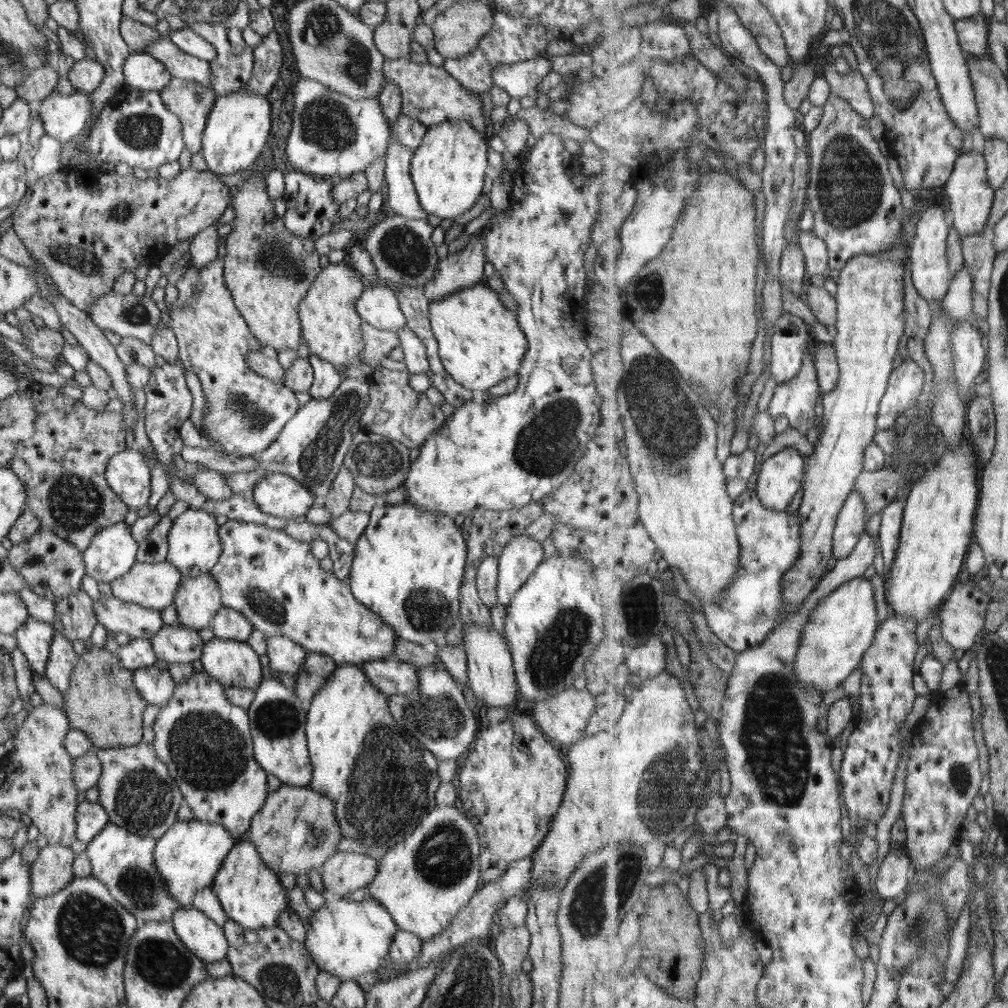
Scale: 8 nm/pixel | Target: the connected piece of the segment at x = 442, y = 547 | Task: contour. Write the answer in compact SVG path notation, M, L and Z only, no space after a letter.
M376 495L368 527L354 545L355 555L346 580L354 598L392 627L398 638L425 647L443 645L446 633L461 622L459 594L467 559L468 544L454 518L417 510L416 505L406 500L388 504L383 496Z

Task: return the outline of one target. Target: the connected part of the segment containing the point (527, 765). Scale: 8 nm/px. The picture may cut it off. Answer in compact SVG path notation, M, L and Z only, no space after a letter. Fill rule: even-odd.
M528 712L521 713L518 718L510 718L510 720L506 719L503 722L497 723L495 726L489 726L488 729L483 729L478 733L472 744L472 750L467 754L464 766L460 770L458 776L458 784L460 785L457 790L457 805L460 808L460 811L464 813L464 816L475 826L476 832L478 833L478 840L480 843L479 859L481 867L480 884L482 886L486 886L488 882L498 882L498 880L502 880L504 872L506 872L514 862L518 862L518 859L523 856L532 855L534 851L541 846L541 843L549 831L552 817L556 814L556 811L560 806L565 791L566 778L566 767L564 767L564 762L562 761L558 745L551 742L545 736Z

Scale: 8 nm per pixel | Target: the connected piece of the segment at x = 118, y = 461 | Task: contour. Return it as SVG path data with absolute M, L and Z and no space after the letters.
M127 450L110 458L105 477L110 488L130 511L137 511L150 498L150 468L139 450Z

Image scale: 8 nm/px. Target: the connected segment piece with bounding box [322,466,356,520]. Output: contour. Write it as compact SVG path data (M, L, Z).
M342 466L322 503L325 509L332 514L333 520L349 509L354 487L356 486L352 473L348 471L348 467Z

